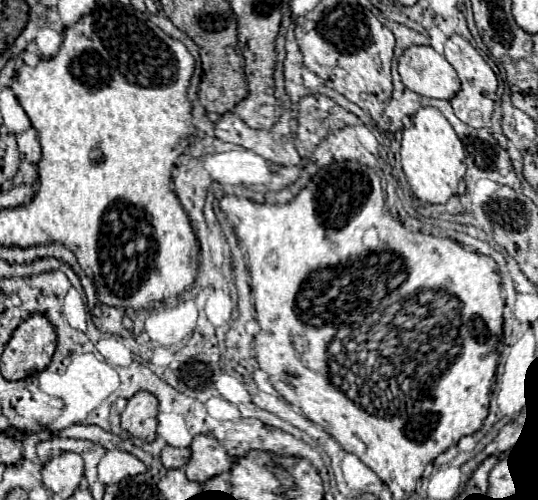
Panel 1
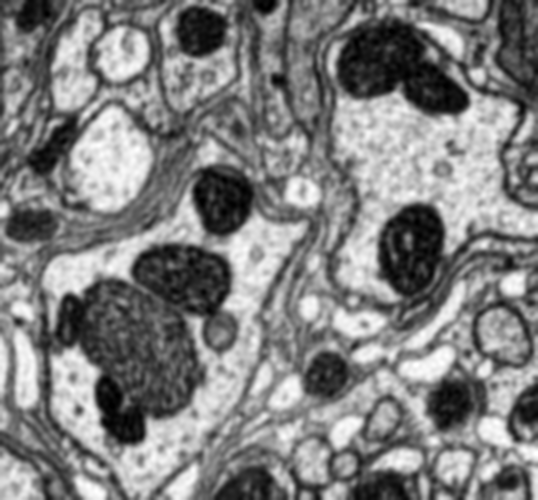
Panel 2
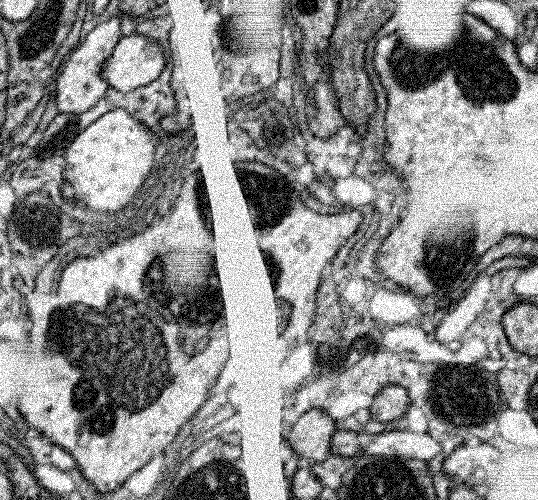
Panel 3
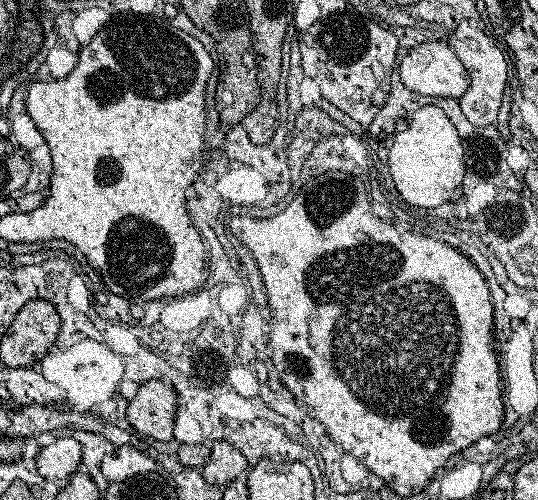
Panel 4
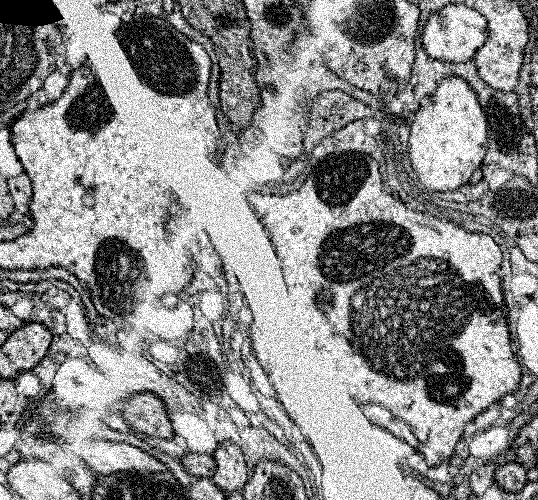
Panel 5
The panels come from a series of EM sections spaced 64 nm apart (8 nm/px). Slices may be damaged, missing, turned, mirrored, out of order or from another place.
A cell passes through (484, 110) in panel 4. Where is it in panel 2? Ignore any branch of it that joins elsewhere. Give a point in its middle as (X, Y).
(72, 86)

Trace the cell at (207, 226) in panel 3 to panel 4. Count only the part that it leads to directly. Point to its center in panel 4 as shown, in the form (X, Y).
(387, 338)

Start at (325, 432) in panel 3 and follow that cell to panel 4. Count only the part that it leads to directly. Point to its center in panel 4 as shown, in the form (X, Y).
(227, 463)

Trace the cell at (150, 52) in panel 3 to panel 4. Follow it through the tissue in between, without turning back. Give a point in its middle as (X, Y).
(431, 69)

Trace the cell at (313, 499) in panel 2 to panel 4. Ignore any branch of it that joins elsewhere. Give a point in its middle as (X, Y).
(235, 498)

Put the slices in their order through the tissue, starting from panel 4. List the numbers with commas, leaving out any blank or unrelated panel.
4, 1, 5, 2, 3

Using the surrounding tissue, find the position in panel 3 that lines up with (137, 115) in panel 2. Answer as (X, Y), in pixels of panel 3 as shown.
(139, 118)

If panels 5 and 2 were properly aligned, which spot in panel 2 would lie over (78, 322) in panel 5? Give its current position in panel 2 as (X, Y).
(450, 304)

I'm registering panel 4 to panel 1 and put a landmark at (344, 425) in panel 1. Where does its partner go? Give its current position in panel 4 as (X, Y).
(339, 421)

